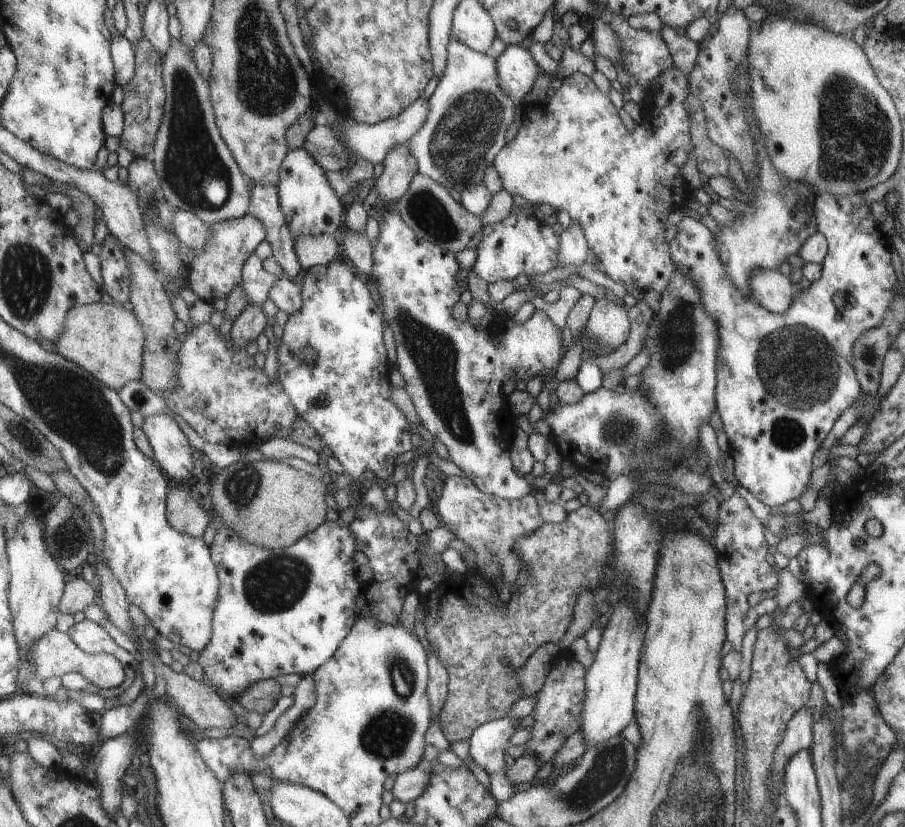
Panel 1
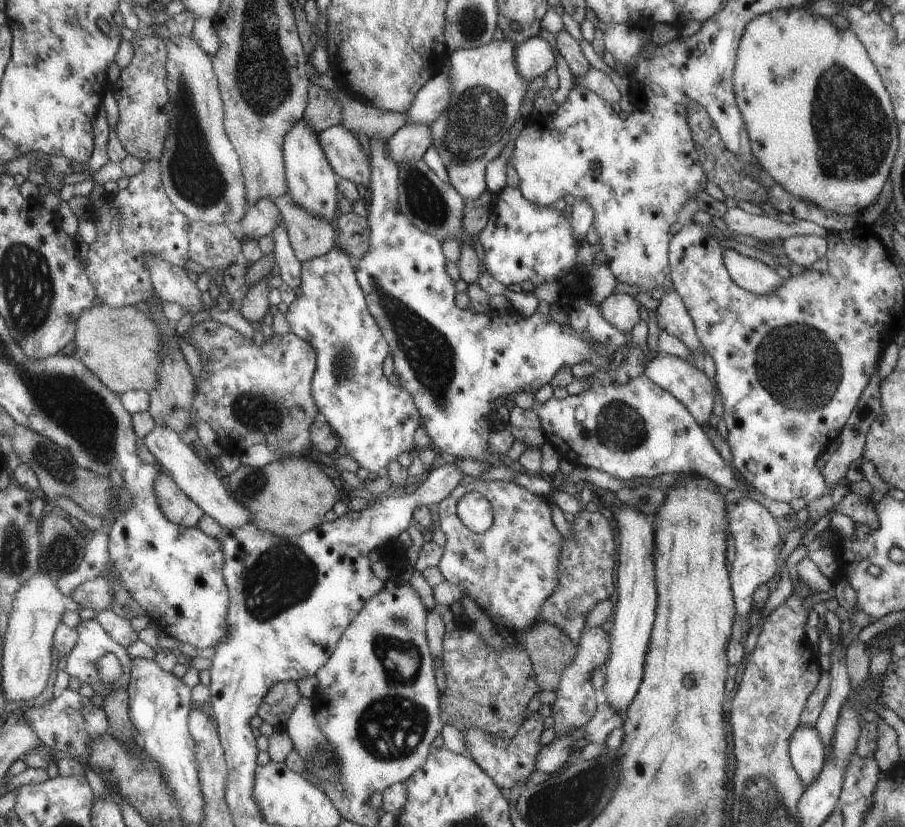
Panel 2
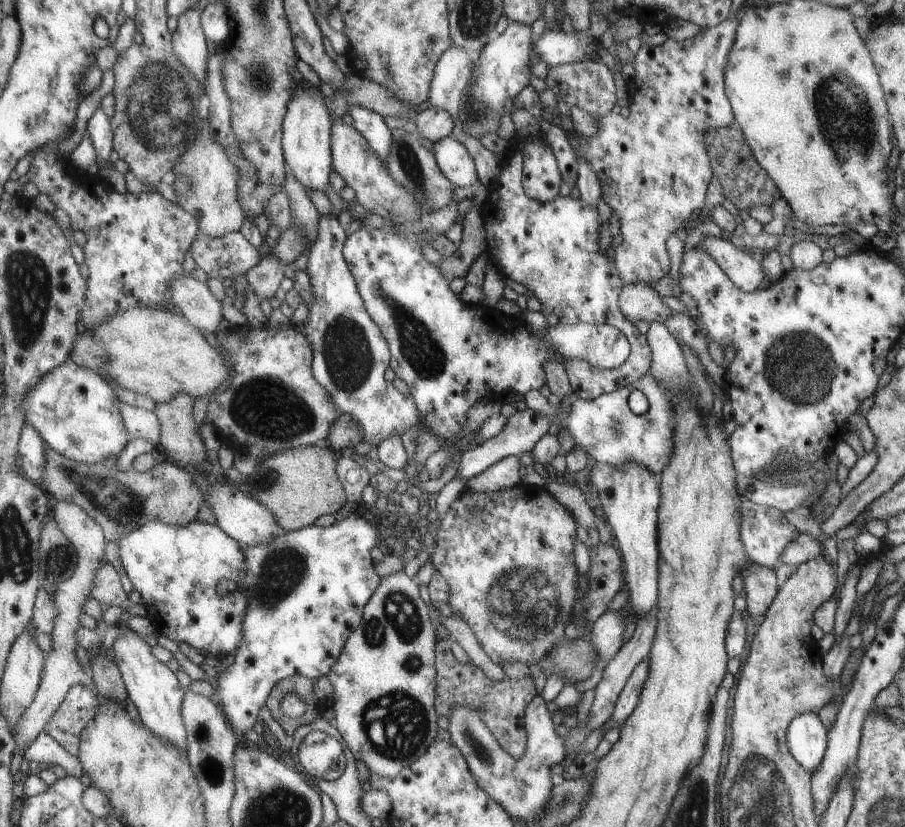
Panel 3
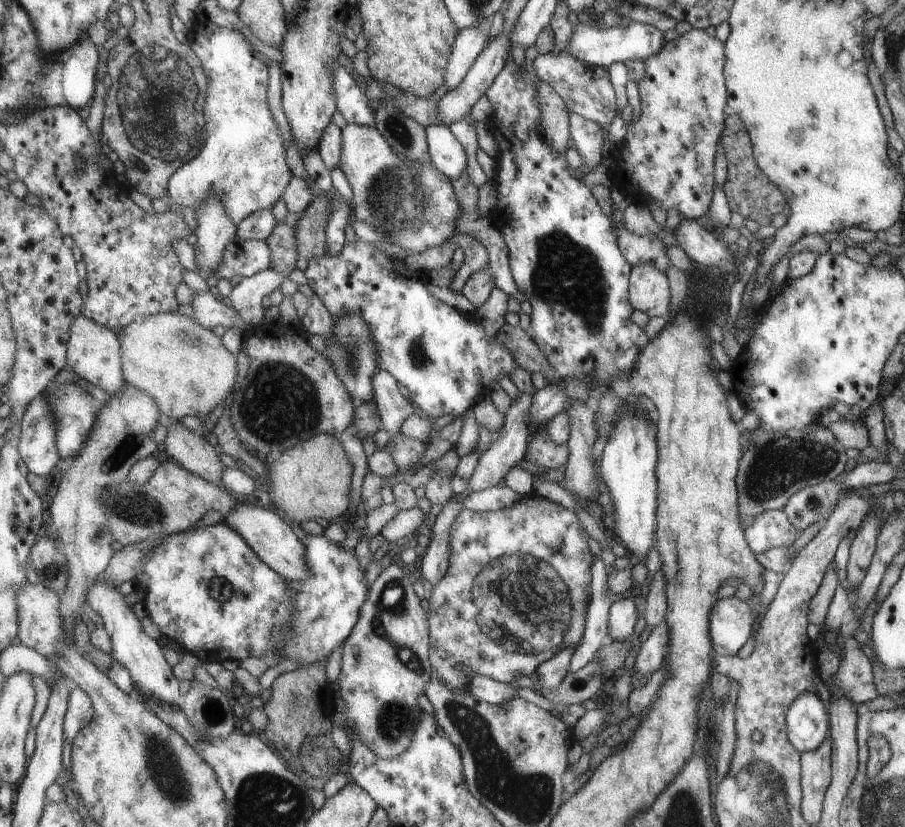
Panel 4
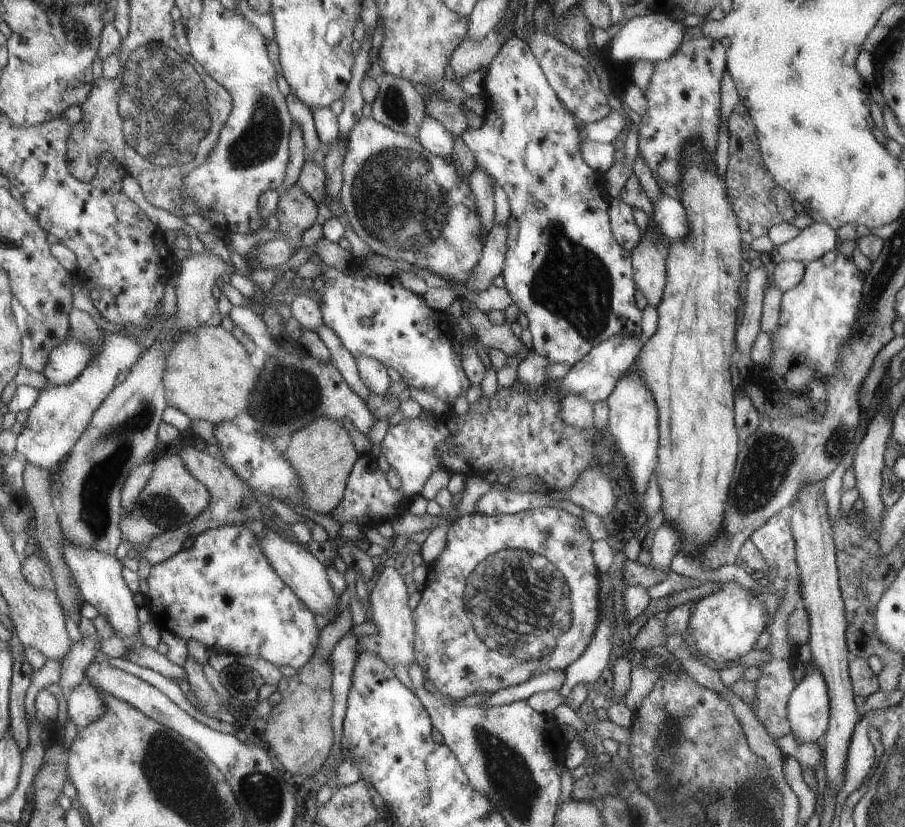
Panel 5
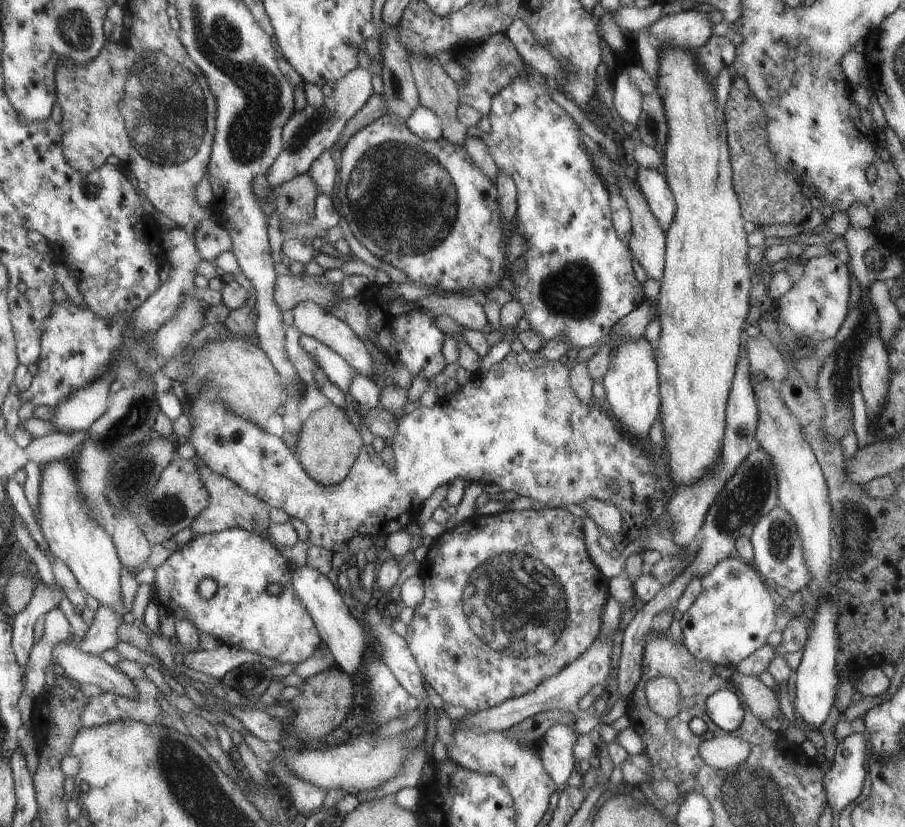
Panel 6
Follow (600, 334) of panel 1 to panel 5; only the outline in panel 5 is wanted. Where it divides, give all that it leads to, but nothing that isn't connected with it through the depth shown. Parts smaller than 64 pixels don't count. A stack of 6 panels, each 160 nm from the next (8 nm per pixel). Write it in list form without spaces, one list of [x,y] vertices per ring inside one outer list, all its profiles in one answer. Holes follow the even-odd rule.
[[[644,235],[640,236],[639,244],[630,250],[636,290],[654,307],[659,304],[666,283],[666,264],[661,256],[662,251],[660,246]]]

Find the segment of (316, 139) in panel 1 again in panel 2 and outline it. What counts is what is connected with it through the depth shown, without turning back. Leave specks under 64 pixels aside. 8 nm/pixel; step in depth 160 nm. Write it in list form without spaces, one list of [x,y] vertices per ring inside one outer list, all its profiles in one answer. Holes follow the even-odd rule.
[[[339,123],[324,128],[318,132],[317,138],[319,139],[321,150],[324,151],[325,158],[328,159],[329,166],[336,171],[339,178],[347,179],[353,184],[361,184],[363,187],[371,186],[371,160],[365,155],[361,149],[361,145],[357,141],[355,135]]]

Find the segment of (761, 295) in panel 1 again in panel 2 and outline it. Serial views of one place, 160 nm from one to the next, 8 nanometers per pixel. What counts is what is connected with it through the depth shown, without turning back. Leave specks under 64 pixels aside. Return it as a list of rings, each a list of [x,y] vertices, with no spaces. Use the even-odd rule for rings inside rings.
[[[724,249],[723,259],[732,281],[750,293],[772,293],[782,281],[770,266],[734,249]]]

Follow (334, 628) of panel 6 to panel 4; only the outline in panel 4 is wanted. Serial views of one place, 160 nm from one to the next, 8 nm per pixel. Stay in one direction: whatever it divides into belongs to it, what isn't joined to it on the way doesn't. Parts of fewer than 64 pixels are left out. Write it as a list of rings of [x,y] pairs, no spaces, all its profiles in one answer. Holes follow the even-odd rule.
[[[240,498],[238,505],[224,516],[225,524],[233,527],[233,530],[236,530],[241,538],[244,538],[244,541],[260,557],[261,562],[276,571],[286,581],[300,581],[302,583],[308,577],[307,559],[301,550],[302,542],[297,540],[293,530],[279,516],[269,512],[269,507],[260,508],[244,503],[244,500]]]

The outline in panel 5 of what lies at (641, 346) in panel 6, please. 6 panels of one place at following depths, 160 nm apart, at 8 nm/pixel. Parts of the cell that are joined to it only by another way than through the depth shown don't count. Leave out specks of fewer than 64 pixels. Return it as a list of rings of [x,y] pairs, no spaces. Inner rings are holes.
[[[625,371],[615,383],[606,398],[608,419],[605,428],[613,435],[621,458],[626,463],[629,478],[633,478],[633,488],[641,496],[645,492],[649,474],[655,468],[657,450],[657,407],[652,391],[635,371]]]

